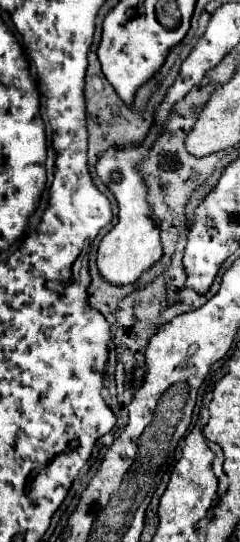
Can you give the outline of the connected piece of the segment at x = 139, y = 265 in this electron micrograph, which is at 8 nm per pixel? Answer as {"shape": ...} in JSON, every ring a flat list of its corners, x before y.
{"shape":[[127,145,123,149,107,149,97,161,99,179,111,189,119,203,119,223,101,239,97,249,97,267,101,275,113,285,129,285,139,279,139,275,161,259,163,249,159,241,159,225,147,203,147,185,137,173,137,163,147,155,147,145]]}

